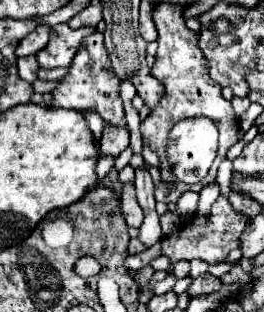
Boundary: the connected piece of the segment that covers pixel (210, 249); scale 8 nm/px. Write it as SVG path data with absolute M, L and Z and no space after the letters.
M220 196L214 204L212 204L212 210L210 210L210 220L204 220L202 216L196 214L196 220L184 228L180 228L178 232L162 238L162 254L168 256L174 262L178 260L194 260L194 258L200 258L200 260L206 260L210 264L216 264L220 260L224 260L228 256L230 250L238 248L238 238L242 234L242 230L246 228L248 220L234 212L230 202Z

